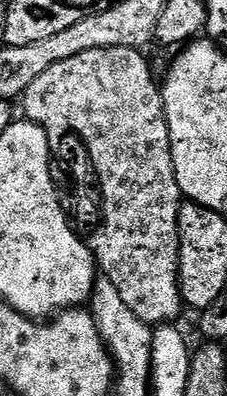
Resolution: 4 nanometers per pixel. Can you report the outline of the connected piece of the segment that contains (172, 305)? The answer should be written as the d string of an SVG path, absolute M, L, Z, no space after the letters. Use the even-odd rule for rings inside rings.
M113 47L112 49L88 49L88 53L76 53L76 57L68 57L68 61L60 61L60 65L52 65L41 77L36 77L32 85L20 100L20 106L26 110L25 118L32 123L38 123L42 127L45 123L50 123L50 127L78 127L86 139L90 139L90 147L94 147L94 159L98 159L98 171L102 171L102 179L106 179L106 220L97 224L93 228L94 236L88 239L88 246L94 252L95 264L101 274L112 285L116 285L120 297L124 300L124 305L140 317L140 321L151 325L173 324L181 311L184 311L182 302L182 289L178 284L178 270L180 269L180 233L178 232L178 214L184 202L184 196L180 185L176 181L176 169L172 161L172 145L170 144L170 134L168 133L168 121L166 120L166 110L162 100L162 88L159 80L154 80L154 71L150 68L148 60L142 56L143 52L137 47Z

